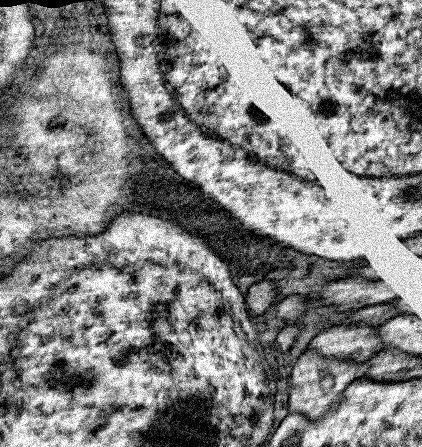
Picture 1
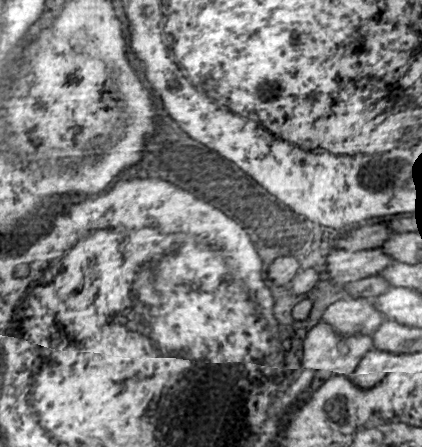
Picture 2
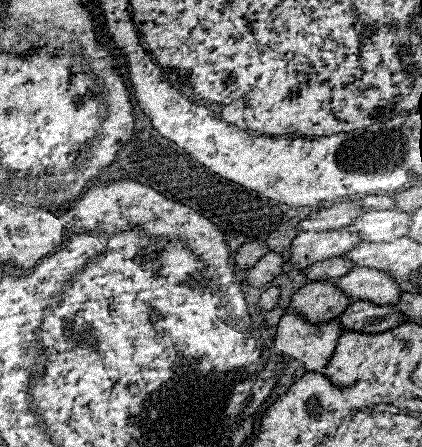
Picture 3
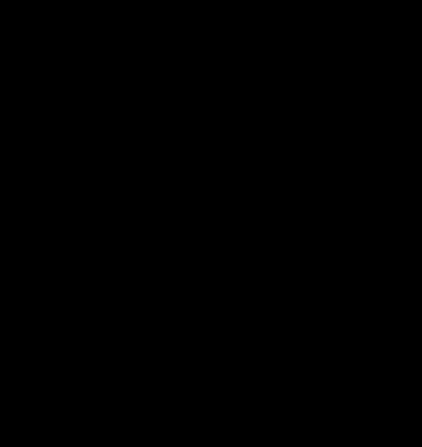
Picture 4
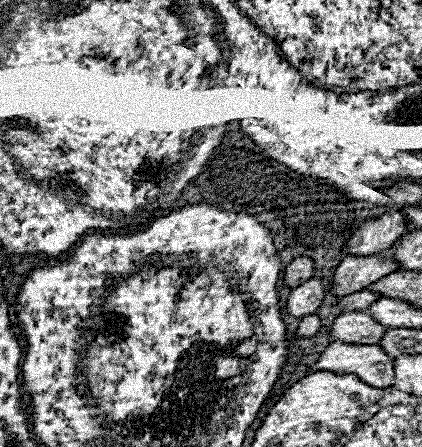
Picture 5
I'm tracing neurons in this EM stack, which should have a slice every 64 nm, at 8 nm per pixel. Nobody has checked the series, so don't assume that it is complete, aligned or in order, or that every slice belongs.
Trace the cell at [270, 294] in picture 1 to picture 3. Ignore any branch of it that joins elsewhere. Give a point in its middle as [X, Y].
[252, 252]

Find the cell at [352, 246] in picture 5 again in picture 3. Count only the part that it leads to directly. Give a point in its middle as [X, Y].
[336, 217]

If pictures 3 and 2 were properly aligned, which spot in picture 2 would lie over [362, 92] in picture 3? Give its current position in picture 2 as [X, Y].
[392, 113]

